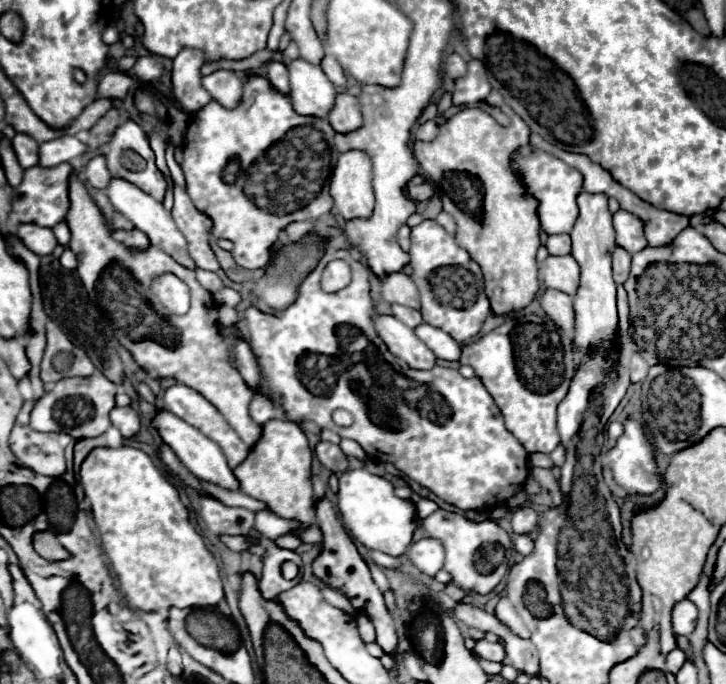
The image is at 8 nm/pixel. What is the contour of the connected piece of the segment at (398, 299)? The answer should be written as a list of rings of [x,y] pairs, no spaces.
[[[391,273],[381,279],[381,297],[387,303],[401,303],[419,309],[419,293],[411,277],[405,273]]]

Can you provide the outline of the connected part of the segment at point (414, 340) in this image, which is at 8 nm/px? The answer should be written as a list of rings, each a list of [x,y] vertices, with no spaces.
[[[373,315],[375,331],[383,343],[391,349],[393,355],[407,361],[413,369],[431,369],[435,365],[433,351],[415,335],[413,329],[397,321],[393,315]]]

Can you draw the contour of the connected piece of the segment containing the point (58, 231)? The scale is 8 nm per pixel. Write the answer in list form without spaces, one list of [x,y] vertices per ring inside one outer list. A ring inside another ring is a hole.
[[[65,221],[57,223],[57,225],[53,227],[53,233],[55,233],[57,241],[59,241],[63,247],[67,247],[67,245],[69,245],[69,239],[71,239],[71,231],[69,231],[69,227],[67,227],[67,223],[65,223]]]

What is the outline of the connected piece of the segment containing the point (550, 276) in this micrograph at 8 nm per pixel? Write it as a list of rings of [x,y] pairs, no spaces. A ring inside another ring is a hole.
[[[549,255],[543,263],[539,263],[539,275],[549,289],[557,289],[567,295],[575,295],[579,287],[579,265],[571,255]]]

